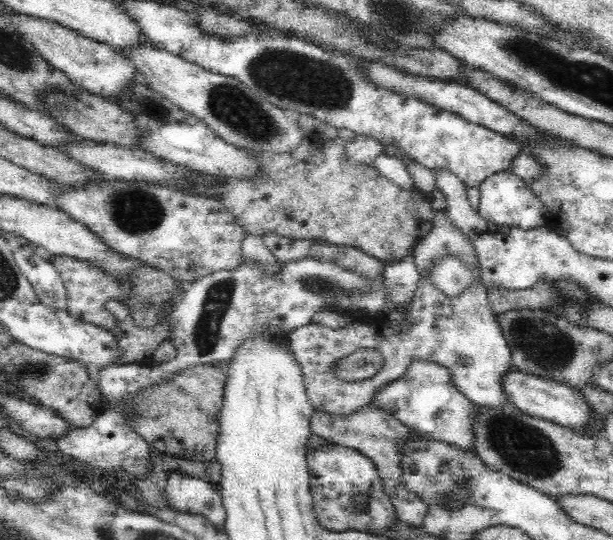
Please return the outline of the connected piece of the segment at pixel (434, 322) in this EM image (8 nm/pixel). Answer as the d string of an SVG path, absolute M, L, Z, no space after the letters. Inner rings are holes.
M443 209L434 212L433 225L430 233L415 247L414 262L417 274L422 278L417 280L418 286L405 309L407 321L403 321L403 325L389 323L386 316L381 314L370 317L359 315L353 317L353 323L338 329L310 322L289 334L290 346L302 369L306 395L316 411L333 416L349 416L362 408L375 407L376 392L387 383L403 377L411 368L413 360L445 366L449 375L452 375L453 386L477 407L497 408L509 403L501 388L500 378L505 371L510 372L513 368L511 352L501 334L496 314L490 308L485 287L481 286L481 282L475 282L459 295L449 298L425 276L425 269L441 255L456 255L466 265L475 263L473 247L469 239L449 222ZM363 349L377 350L382 355L381 369L375 375L359 381L337 378L338 361Z

